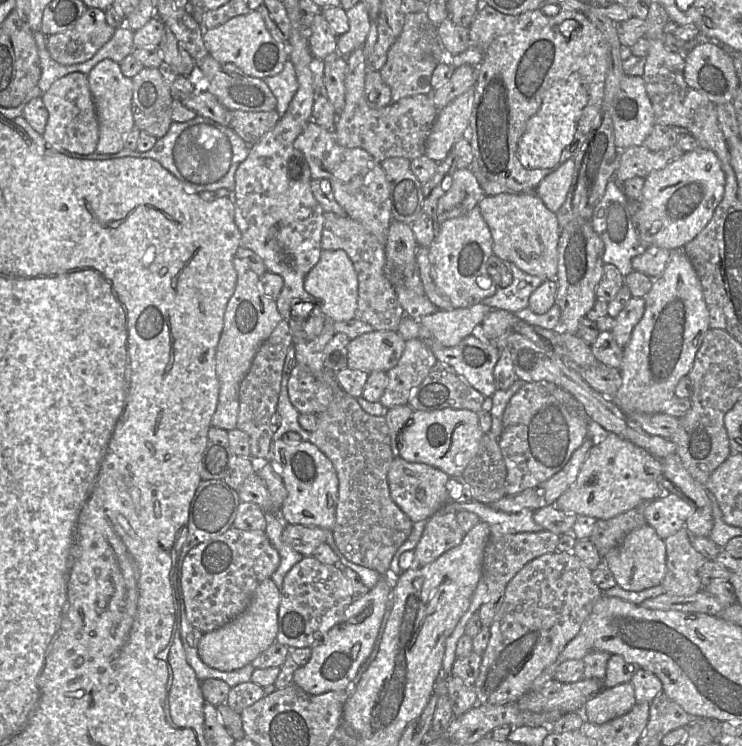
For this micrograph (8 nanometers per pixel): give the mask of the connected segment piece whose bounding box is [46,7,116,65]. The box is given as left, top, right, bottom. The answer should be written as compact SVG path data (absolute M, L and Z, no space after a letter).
M88 7L69 30L47 36L52 59L74 65L91 59L113 36L116 28L107 23L104 10Z

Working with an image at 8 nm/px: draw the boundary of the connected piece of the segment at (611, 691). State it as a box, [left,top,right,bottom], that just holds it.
[581,683,636,724]

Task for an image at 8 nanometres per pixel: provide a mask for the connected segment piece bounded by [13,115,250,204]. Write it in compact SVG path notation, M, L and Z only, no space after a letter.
M196 115L193 119L186 122L172 122L168 132L157 139L152 149L146 152L137 150L122 149L113 154L79 154L68 151L60 146L51 146L43 138L43 135L37 133L23 116L18 116L13 120L22 127L35 144L46 155L63 154L75 159L89 160L110 160L122 157L152 158L158 161L165 169L178 178L184 186L190 188L189 191L200 193L202 191L215 191L220 188L226 188L231 191L230 197L234 204L235 198L233 191L235 189L235 172L249 153L248 145L231 127L222 126L219 123Z

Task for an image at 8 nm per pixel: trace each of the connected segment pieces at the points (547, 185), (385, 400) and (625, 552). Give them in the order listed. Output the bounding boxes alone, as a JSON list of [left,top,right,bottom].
[[535,159,575,213],[379,340,437,409],[602,525,666,591]]

